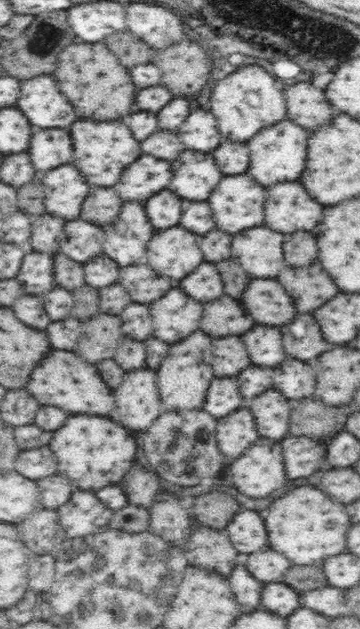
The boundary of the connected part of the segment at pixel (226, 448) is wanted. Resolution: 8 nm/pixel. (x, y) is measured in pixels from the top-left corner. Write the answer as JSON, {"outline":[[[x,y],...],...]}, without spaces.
{"outline":[[[241,407],[223,419],[218,418],[215,431],[218,448],[225,459],[239,457],[259,439],[259,433],[255,429],[255,417],[247,407]]]}

